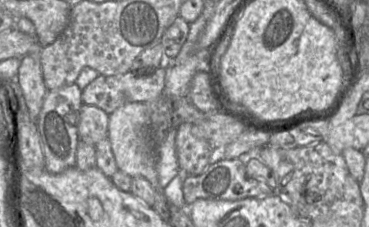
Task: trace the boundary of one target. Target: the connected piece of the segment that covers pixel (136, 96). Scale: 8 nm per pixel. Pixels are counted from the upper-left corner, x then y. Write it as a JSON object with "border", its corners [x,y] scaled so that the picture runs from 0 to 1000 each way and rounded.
{"border":[[[442,286],[393,339],[369,335],[352,313],[312,335],[266,330],[266,339],[225,396],[222,449],[225,458],[266,471],[293,507],[347,454],[407,454],[439,419],[450,326],[453,300]]]}

